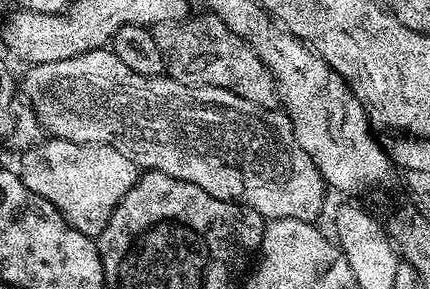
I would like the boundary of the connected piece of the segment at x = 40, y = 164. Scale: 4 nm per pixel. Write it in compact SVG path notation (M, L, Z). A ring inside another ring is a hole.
M53 137L25 152L21 159L20 178L23 185L30 190L30 194L42 201L47 199L49 206L59 215L68 221L73 220L72 225L76 230L91 237L101 236L111 213L117 209L118 202L134 188L140 174L140 168L128 161L128 157L124 157L124 153L114 147L105 147L99 143L73 143L67 139Z

